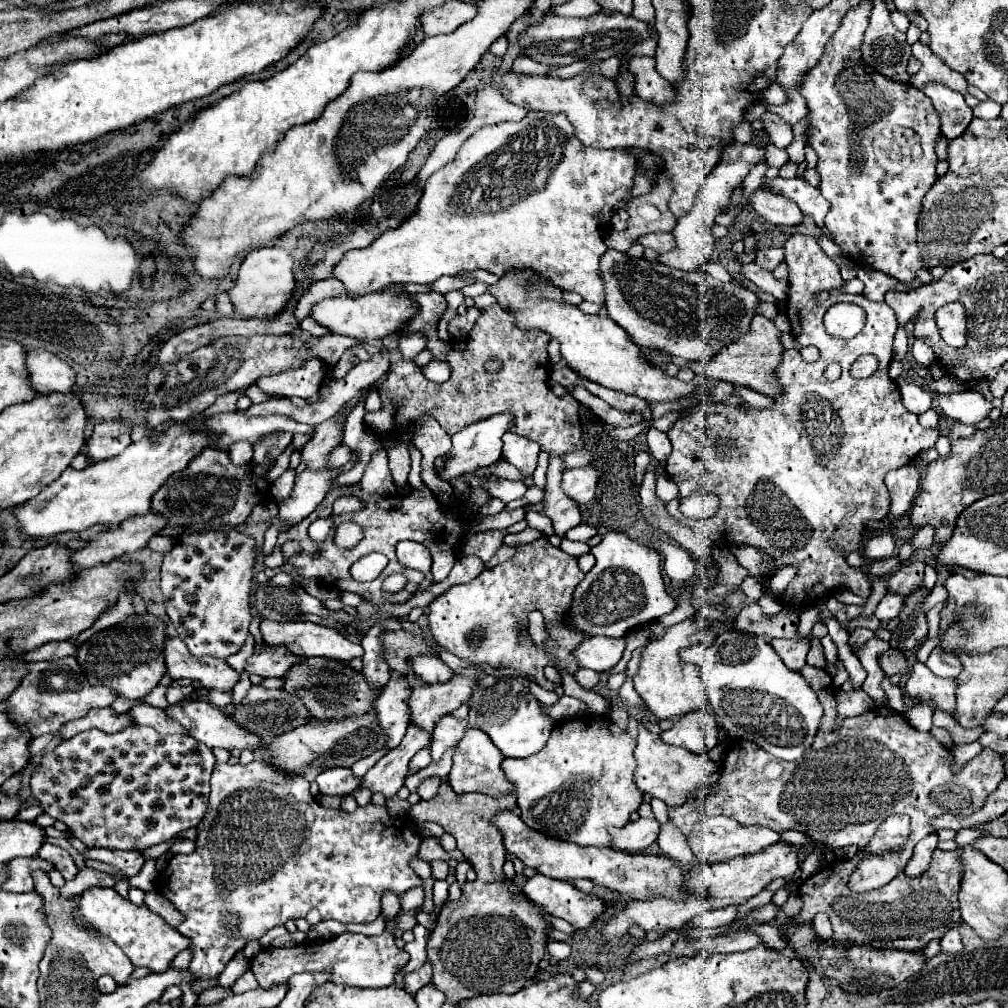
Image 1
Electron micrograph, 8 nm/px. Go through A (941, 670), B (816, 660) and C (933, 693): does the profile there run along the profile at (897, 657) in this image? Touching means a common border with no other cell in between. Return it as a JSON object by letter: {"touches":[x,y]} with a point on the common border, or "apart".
{"A":"apart","B":"apart","C":{"touches":[908,670]}}

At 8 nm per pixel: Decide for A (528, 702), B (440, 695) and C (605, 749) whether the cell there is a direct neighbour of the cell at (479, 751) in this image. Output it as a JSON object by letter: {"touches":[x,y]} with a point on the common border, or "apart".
{"A":{"touches":[492,742]},"B":"apart","C":{"touches":[507,777]}}

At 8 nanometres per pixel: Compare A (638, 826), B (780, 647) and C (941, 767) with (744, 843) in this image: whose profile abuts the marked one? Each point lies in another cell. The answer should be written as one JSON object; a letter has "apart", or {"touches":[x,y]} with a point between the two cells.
{"A":"apart","B":"apart","C":{"touches":[752,825]}}

